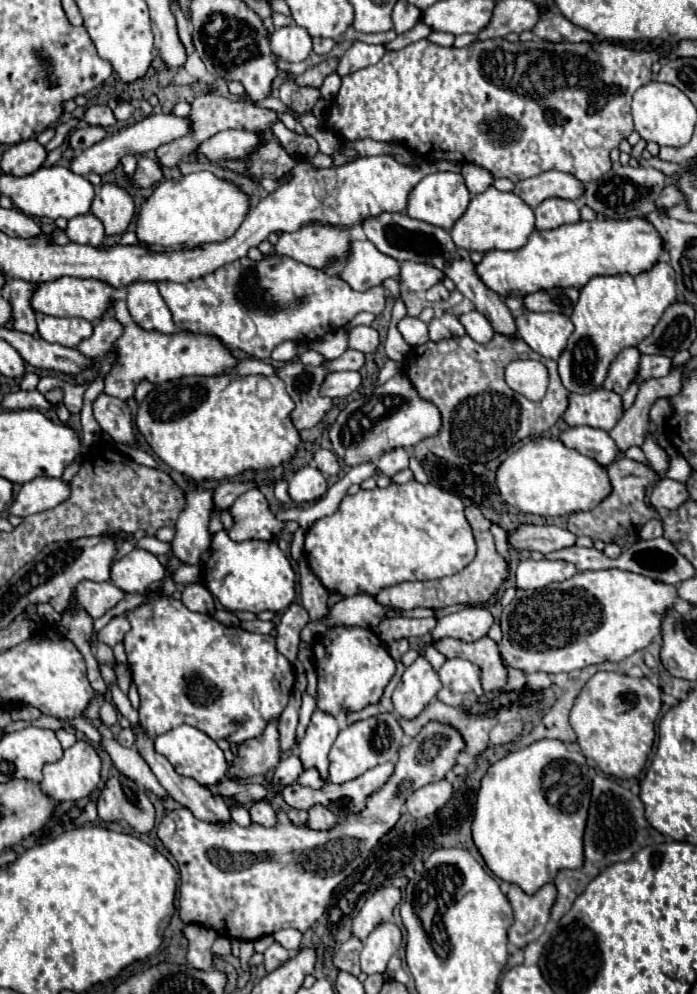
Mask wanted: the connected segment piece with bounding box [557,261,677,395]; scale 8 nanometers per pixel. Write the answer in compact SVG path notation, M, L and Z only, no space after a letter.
M659 261L651 271L645 271L645 273L639 273L635 277L631 275L609 275L609 277L603 277L603 275L597 275L593 277L583 289L581 289L581 295L579 295L579 301L573 309L573 315L571 315L571 321L575 325L575 331L571 333L569 341L567 341L567 347L565 351L561 353L561 357L557 359L557 365L559 365L559 375L561 375L561 381L563 381L563 387L571 393L591 393L595 389L599 389L603 385L603 381L607 379L607 371L609 371L609 365L613 363L613 359L625 349L625 347L633 347L633 345L639 345L655 327L655 323L661 319L663 311L675 303L677 299L677 287L675 287L675 271L669 263L665 261Z

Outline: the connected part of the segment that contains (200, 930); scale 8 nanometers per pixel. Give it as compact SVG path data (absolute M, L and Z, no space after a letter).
M191 923L183 929L185 937L189 939L189 951L187 951L187 961L191 967L195 969L211 969L213 967L213 953L211 953L211 945L213 941L219 937L217 931Z

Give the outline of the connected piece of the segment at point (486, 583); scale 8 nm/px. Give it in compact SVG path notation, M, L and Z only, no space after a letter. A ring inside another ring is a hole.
M467 505L465 507L465 519L469 521L469 525L473 529L473 537L475 537L475 543L477 543L477 555L463 571L459 571L459 573L455 573L451 577L433 579L433 581L405 581L405 583L397 583L397 585L385 587L385 589L381 589L377 593L379 603L391 605L391 607L397 607L397 609L403 609L403 611L415 609L415 607L443 609L443 607L455 605L455 603L487 601L493 593L503 589L505 575L507 575L507 571L505 571L507 563L495 549L493 535L491 535L491 521L485 519L475 505Z

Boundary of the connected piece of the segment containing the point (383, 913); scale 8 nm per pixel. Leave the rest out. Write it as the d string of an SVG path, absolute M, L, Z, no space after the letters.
M397 887L377 889L361 907L359 915L353 919L353 935L365 941L369 933L379 925L387 923L393 917L397 903L401 901L401 891Z

